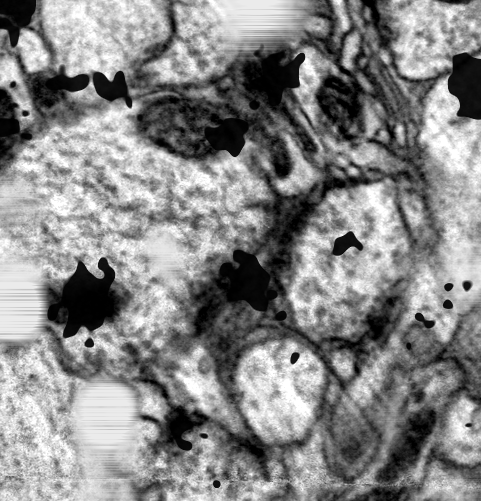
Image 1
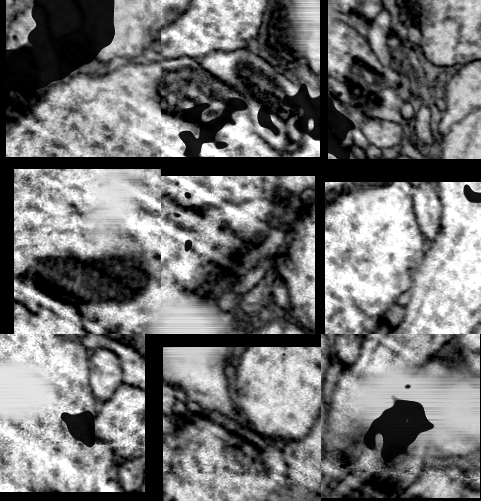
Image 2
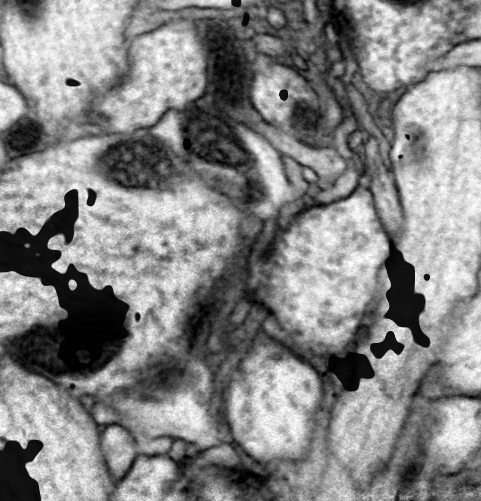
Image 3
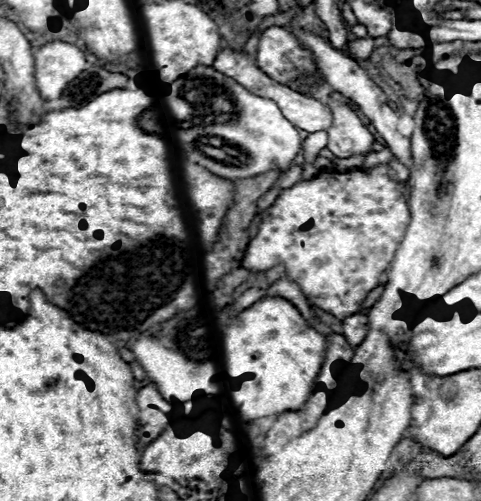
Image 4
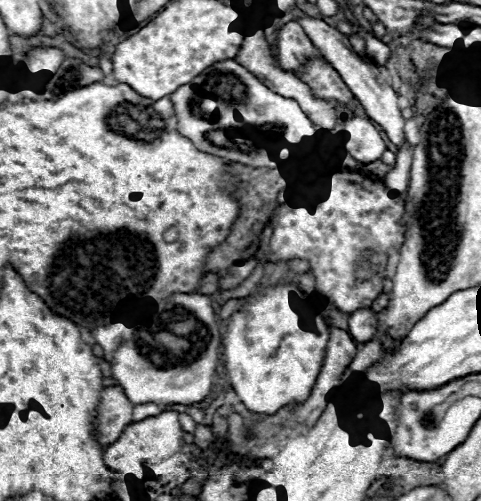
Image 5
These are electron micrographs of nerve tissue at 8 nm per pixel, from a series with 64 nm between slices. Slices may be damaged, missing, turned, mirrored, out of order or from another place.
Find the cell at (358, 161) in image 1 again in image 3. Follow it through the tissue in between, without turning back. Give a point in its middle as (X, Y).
(327, 162)

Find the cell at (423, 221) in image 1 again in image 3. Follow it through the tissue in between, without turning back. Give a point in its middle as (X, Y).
(387, 200)

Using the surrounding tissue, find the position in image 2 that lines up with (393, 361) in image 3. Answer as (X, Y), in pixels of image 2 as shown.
(402, 336)

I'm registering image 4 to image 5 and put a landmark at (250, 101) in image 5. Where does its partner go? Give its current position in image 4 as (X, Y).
(226, 107)

